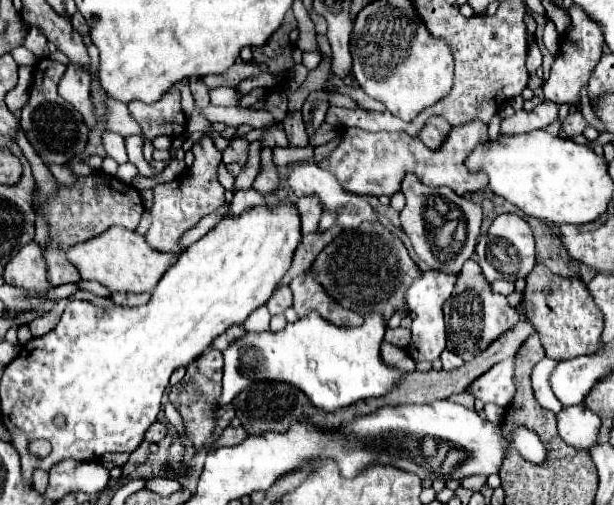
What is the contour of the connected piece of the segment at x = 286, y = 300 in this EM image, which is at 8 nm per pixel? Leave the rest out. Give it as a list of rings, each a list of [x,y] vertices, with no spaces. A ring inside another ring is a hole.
[[[280,287],[274,291],[274,295],[270,297],[270,301],[266,303],[270,315],[278,315],[284,313],[288,307],[292,307],[292,291],[290,287]]]

